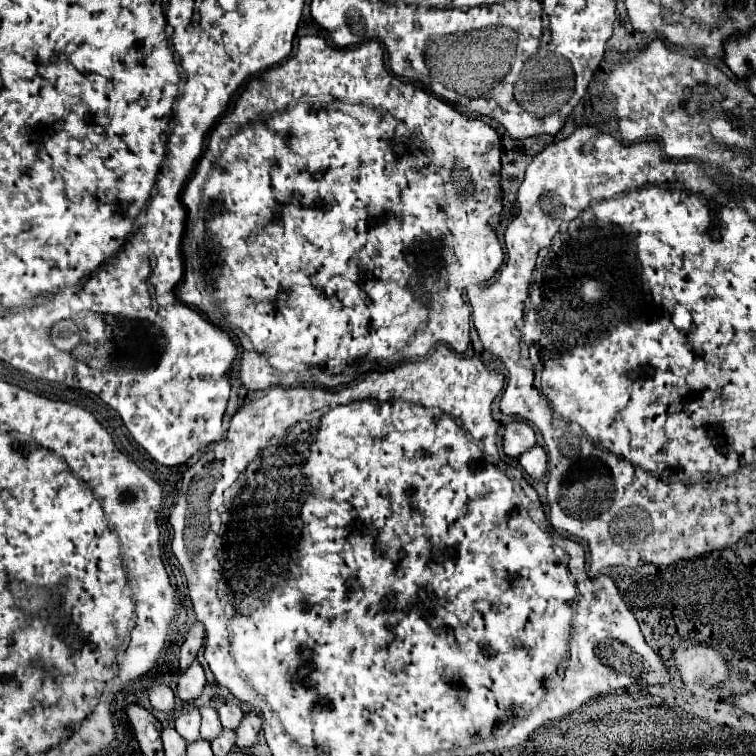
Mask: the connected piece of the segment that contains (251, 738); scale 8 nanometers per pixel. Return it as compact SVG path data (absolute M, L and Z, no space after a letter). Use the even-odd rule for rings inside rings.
M246 713L242 725L236 729L236 745L238 749L250 749L258 743L260 737L260 729L262 729L262 719L256 713Z

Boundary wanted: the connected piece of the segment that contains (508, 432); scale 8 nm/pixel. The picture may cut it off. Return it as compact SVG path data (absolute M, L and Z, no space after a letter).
M512 421L508 425L504 425L504 453L512 459L520 457L522 453L526 453L528 449L532 449L536 445L536 437L534 431L528 423L522 421Z

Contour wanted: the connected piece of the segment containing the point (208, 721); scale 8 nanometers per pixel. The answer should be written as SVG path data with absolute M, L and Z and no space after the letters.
M202 707L200 713L202 713L200 737L202 737L204 741L210 743L210 741L214 741L214 739L220 735L220 731L222 731L222 725L220 725L220 719L218 719L218 713L216 713L216 709L212 709L212 707Z

